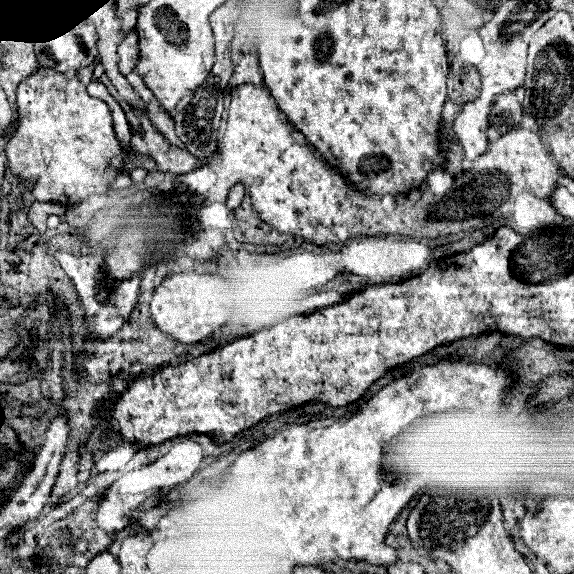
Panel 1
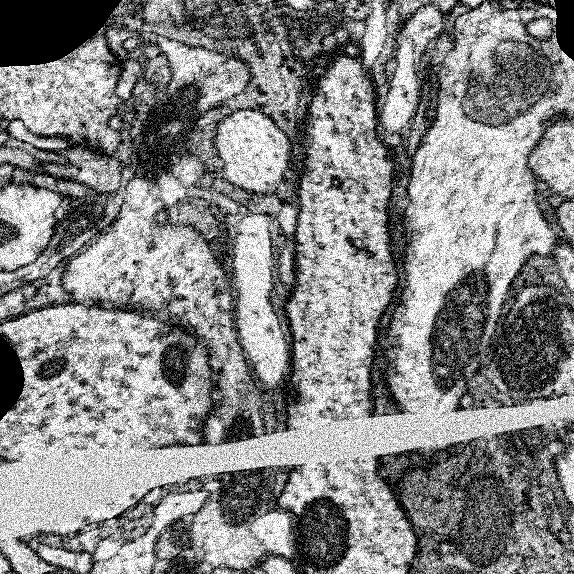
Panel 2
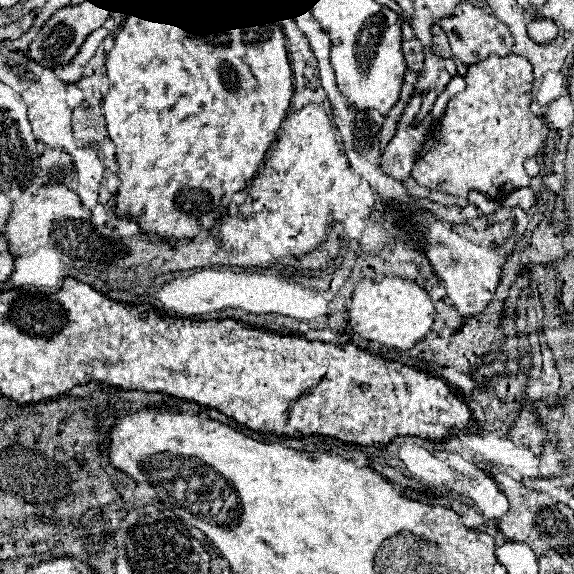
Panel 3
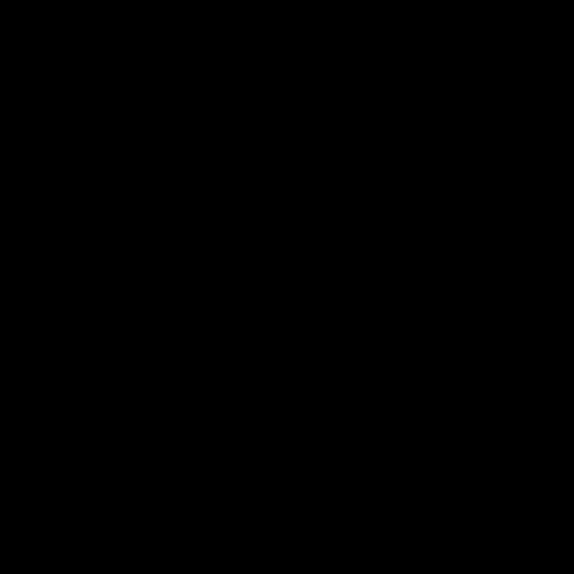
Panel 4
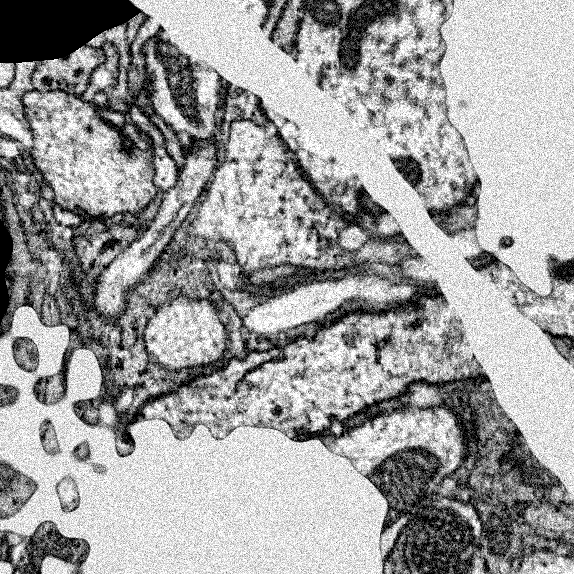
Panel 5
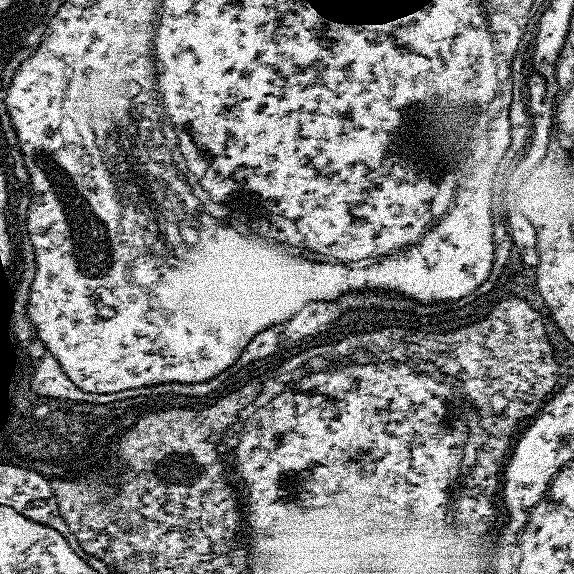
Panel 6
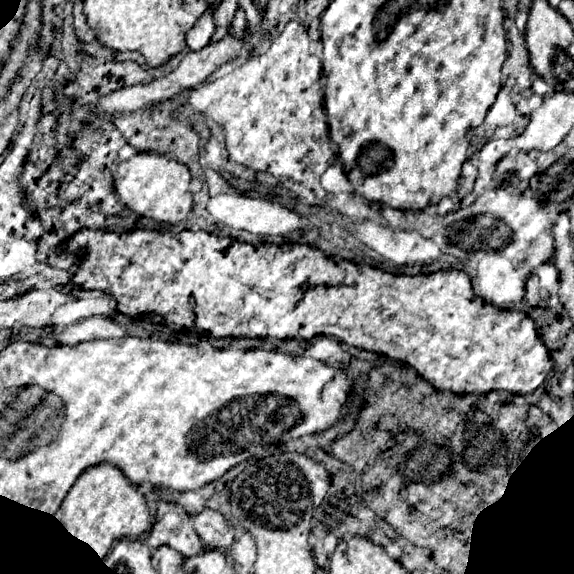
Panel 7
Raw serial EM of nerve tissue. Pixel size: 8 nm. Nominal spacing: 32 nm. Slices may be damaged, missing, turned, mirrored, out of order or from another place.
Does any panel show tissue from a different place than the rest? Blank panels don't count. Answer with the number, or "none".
6

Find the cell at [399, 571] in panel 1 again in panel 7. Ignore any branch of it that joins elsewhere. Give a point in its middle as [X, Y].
[217, 534]

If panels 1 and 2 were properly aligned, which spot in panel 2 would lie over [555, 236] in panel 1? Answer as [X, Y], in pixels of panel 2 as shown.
[304, 547]

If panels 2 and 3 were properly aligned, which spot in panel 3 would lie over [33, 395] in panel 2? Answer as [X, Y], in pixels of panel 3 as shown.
[200, 54]

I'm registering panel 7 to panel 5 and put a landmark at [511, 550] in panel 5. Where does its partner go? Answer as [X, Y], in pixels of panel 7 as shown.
[346, 527]

